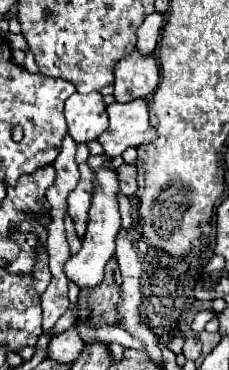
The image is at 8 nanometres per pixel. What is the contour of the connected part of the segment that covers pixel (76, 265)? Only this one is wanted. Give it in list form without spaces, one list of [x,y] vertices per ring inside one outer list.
[[[91,155],[87,163],[93,169],[95,175],[95,191],[91,199],[89,209],[89,221],[87,221],[87,233],[83,237],[81,251],[67,259],[65,263],[65,275],[67,279],[75,281],[79,287],[95,287],[99,281],[103,281],[103,267],[115,253],[115,235],[121,227],[121,213],[119,213],[119,175],[117,169],[111,165],[111,157],[103,155]]]

